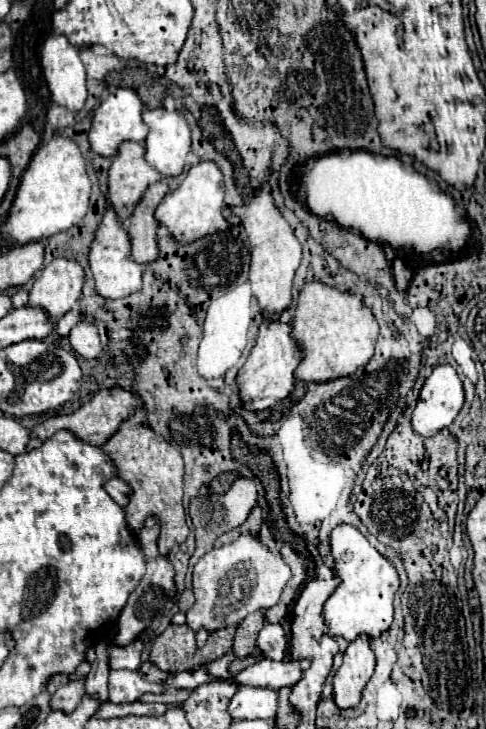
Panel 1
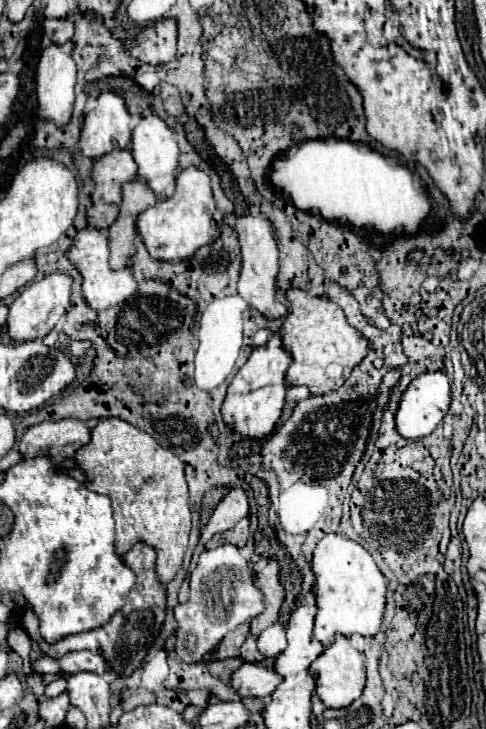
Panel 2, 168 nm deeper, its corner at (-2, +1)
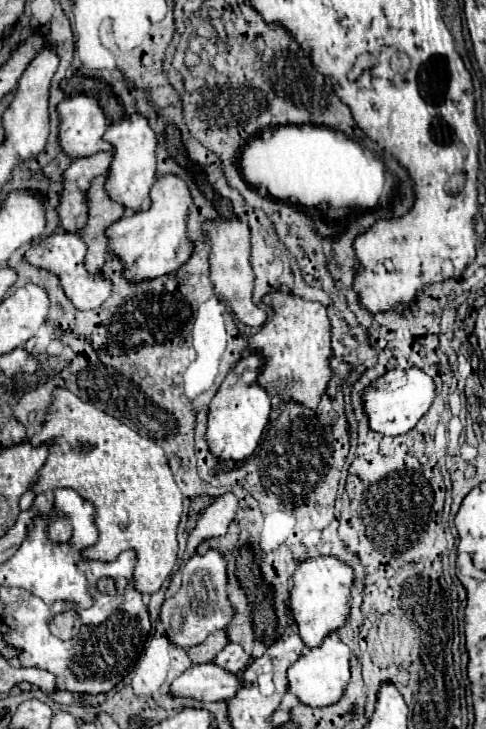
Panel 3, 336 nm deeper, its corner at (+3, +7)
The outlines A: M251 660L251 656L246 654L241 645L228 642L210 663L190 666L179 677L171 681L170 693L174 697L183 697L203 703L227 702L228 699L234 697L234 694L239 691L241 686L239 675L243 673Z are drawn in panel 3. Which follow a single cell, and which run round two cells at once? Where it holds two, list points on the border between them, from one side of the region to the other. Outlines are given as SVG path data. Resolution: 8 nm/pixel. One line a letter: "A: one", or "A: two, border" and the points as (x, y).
A: two, border (211, 662), (225, 669), (238, 675)

